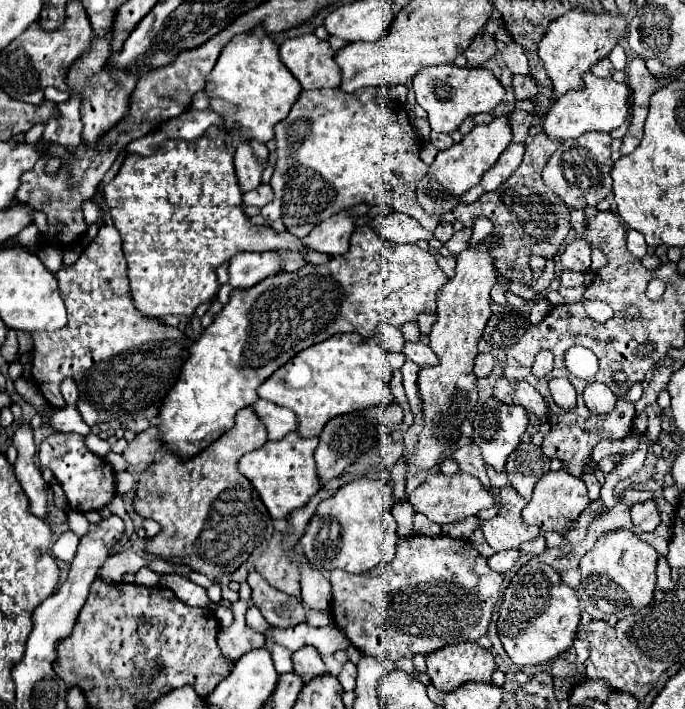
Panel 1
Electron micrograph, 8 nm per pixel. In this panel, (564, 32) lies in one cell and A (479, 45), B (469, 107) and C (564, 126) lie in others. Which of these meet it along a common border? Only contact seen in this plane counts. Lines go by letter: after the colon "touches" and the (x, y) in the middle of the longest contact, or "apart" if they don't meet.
A: apart
B: apart
C: touches (575, 89)

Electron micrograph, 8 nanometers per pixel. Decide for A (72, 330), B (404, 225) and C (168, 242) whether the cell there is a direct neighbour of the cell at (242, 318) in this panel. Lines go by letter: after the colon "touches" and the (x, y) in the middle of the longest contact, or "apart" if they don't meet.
A: touches (175, 383)
B: touches (388, 240)
C: touches (319, 263)

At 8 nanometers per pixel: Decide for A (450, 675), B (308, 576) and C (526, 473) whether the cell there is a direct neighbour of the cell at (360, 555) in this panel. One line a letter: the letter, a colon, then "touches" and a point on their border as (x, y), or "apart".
A: apart
B: touches (319, 569)
C: apart

